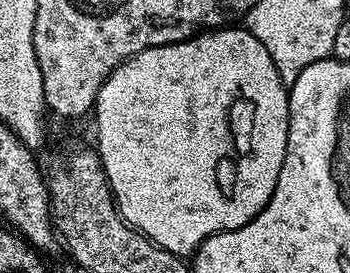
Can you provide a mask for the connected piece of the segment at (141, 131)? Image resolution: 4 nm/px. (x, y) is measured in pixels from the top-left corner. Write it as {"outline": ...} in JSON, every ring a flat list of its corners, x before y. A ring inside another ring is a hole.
{"outline":[[231,25,212,31,203,31,191,39,172,45,144,49,128,61,121,63,106,78,100,93,94,98,93,119,94,131,98,134,98,143,96,142,98,160,102,162,110,192,114,194,114,204,118,206,123,221,130,224,141,235,145,235,147,239,151,239,157,247,168,249,168,253,190,257,208,237,221,231,231,231,248,225,268,205,276,189,276,181,280,177,280,169,284,165,284,157,288,149,290,97,287,84,283,83,268,49,264,49,264,45,256,41,256,37,250,30]]}

